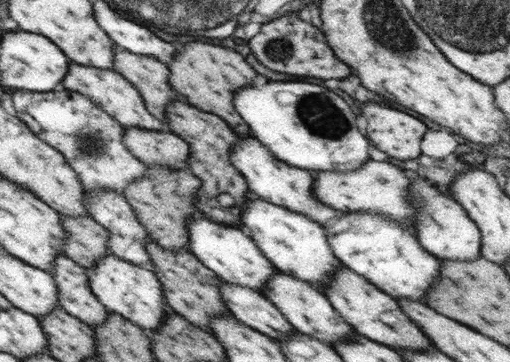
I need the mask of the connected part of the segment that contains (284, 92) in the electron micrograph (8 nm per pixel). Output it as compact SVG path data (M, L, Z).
M258 75L252 85L238 88L233 93L234 109L249 125L251 134L259 139L274 157L288 165L306 169L310 173L320 171L358 171L370 159L367 136L360 126L360 117L352 111L341 96L317 84L299 81L272 81Z

